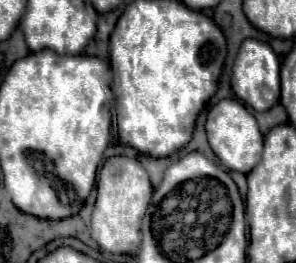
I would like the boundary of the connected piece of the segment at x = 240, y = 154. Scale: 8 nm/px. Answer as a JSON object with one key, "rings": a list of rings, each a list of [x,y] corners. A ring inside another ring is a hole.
{"rings":[[[230,98],[228,100],[220,100],[218,104],[214,104],[210,108],[208,120],[206,120],[206,134],[208,134],[210,148],[214,150],[218,160],[228,170],[236,170],[236,172],[248,174],[258,164],[260,154],[262,154],[262,134],[258,130],[256,118],[238,100],[230,100]]]}

